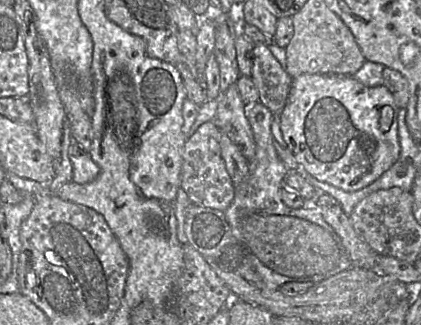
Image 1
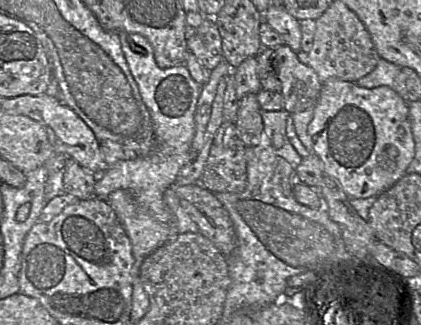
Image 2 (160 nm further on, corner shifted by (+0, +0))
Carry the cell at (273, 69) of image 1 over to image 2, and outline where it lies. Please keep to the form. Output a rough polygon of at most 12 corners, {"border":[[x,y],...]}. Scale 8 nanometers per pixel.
{"border":[[287,45],[273,52],[284,110],[314,108],[323,83]]}

